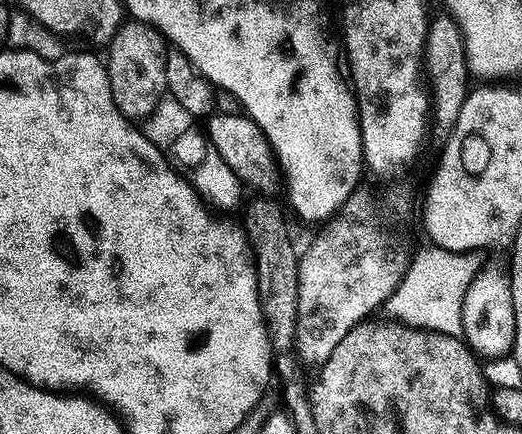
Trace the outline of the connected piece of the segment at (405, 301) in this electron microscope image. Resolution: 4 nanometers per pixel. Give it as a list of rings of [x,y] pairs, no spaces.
[[[426,247],[413,252],[406,272],[398,287],[384,304],[391,320],[406,323],[409,327],[422,327],[426,331],[453,332],[459,326],[464,305],[464,293],[484,265],[479,252],[474,249],[449,251],[446,247]]]

